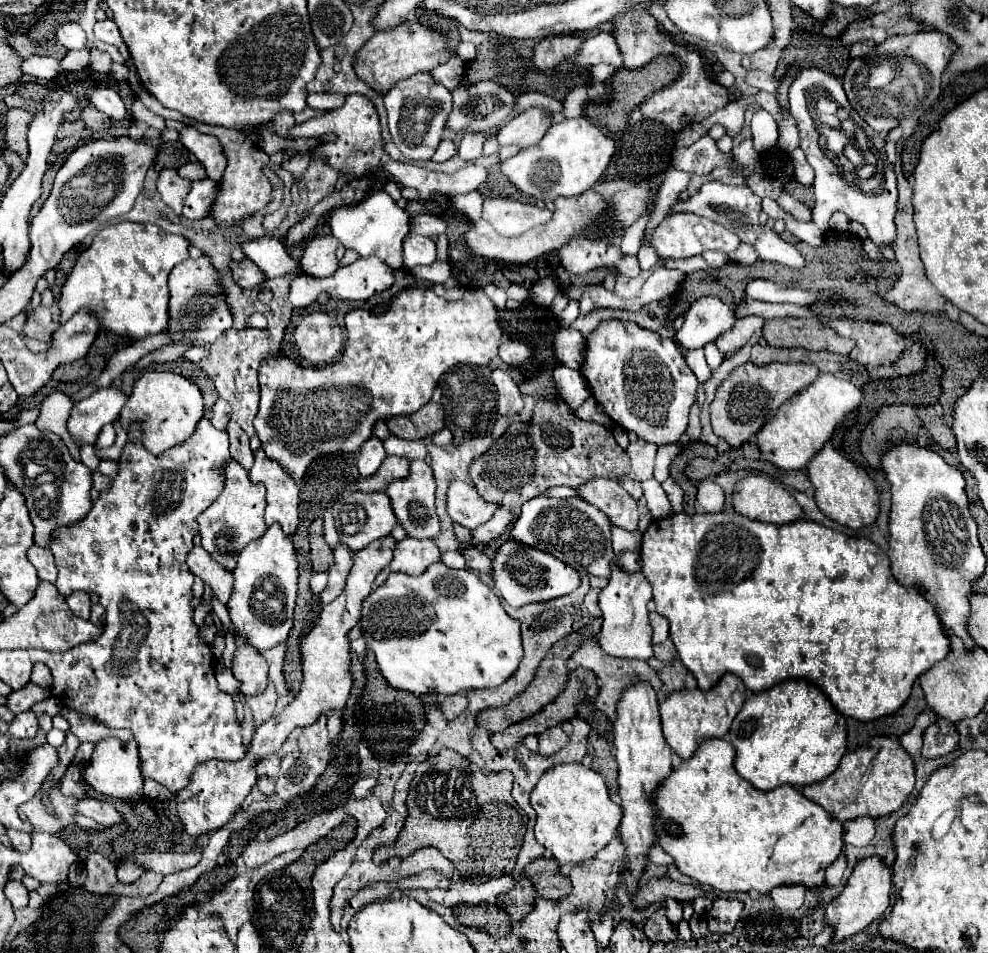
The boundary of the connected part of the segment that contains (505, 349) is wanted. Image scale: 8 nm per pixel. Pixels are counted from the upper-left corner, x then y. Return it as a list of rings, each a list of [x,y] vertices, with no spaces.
[[[503,342],[499,346],[499,356],[509,366],[521,366],[531,356],[531,350],[523,342]]]

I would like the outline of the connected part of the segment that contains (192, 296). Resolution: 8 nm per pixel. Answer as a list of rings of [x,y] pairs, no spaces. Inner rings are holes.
[[[203,254],[201,258],[193,260],[187,258],[185,262],[177,264],[169,274],[169,326],[167,336],[171,344],[179,342],[193,342],[193,344],[211,344],[219,340],[231,326],[233,314],[227,306],[227,298],[219,286],[219,272],[213,266],[211,258]]]

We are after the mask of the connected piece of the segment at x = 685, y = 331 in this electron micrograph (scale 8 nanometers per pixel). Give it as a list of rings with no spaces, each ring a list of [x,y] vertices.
[[[699,298],[685,312],[685,324],[677,330],[677,342],[683,348],[703,348],[735,322],[735,312],[719,298]]]

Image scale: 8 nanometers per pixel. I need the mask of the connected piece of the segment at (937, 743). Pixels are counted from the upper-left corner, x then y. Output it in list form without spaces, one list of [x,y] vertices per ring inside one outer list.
[[[937,718],[937,722],[933,722],[925,734],[923,734],[923,756],[925,758],[935,758],[935,756],[943,756],[947,752],[951,752],[959,742],[959,734],[955,730],[953,722],[947,722],[945,718]]]

